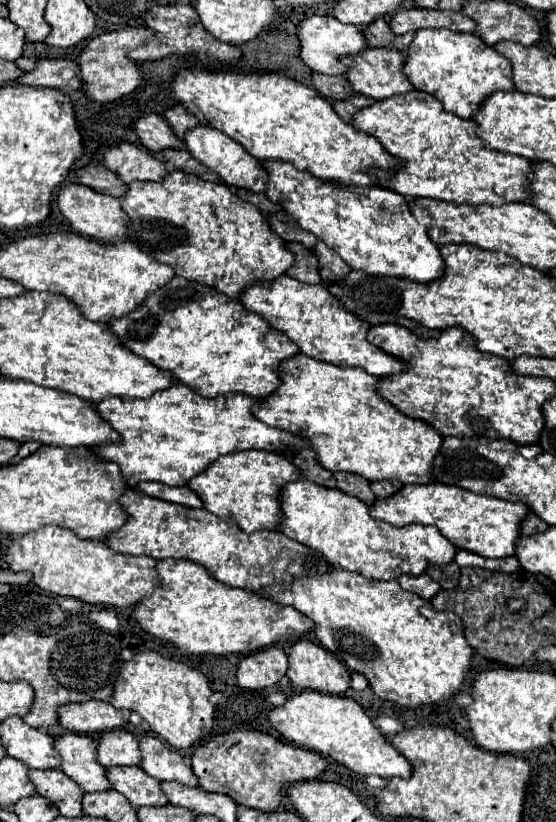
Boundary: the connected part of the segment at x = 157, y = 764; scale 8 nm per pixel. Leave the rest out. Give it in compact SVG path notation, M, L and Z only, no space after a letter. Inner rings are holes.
M155 736L155 738L143 738L139 742L141 754L143 754L143 762L141 768L157 778L157 780L175 780L187 786L197 786L199 778L195 778L193 770L189 764L185 764L183 756L177 750L171 750L171 746L167 746L167 742L163 742L163 738Z

